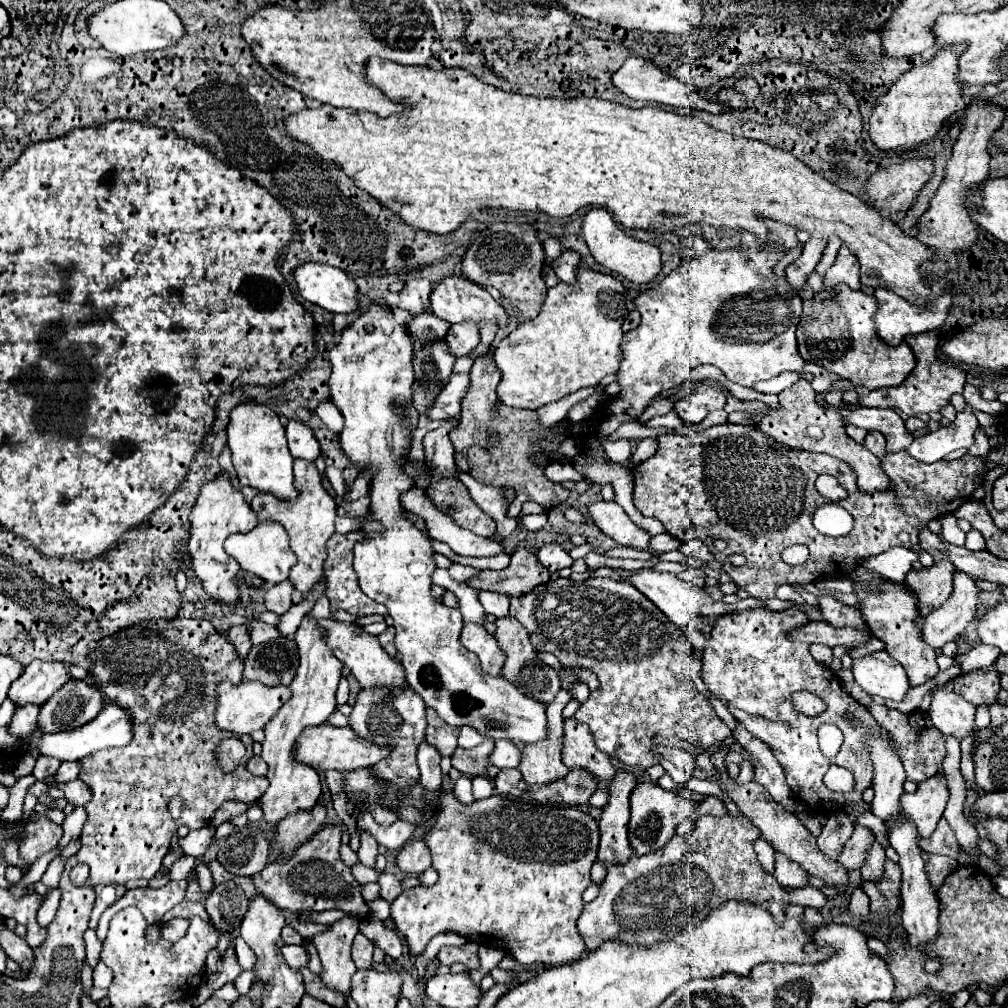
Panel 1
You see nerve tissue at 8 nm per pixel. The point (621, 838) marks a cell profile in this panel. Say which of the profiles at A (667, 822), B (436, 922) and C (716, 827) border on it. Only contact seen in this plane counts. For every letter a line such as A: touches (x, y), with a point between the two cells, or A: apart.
A: touches (629, 820)
B: touches (598, 840)
C: touches (620, 865)

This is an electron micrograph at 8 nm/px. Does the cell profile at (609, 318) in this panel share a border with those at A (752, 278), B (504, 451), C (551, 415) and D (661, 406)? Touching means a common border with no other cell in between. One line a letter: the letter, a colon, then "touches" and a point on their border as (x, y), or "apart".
A: touches (620, 353)
B: touches (500, 378)
C: touches (564, 397)
D: apart

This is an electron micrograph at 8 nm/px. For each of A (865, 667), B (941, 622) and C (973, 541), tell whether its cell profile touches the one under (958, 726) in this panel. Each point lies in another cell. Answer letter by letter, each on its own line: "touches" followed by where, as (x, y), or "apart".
A: apart
B: apart
C: apart

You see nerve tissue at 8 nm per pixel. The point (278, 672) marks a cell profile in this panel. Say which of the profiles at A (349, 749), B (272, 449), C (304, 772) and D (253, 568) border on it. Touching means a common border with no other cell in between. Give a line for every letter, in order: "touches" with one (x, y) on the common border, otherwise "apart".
A: apart
B: apart
C: touches (298, 660)
D: apart

